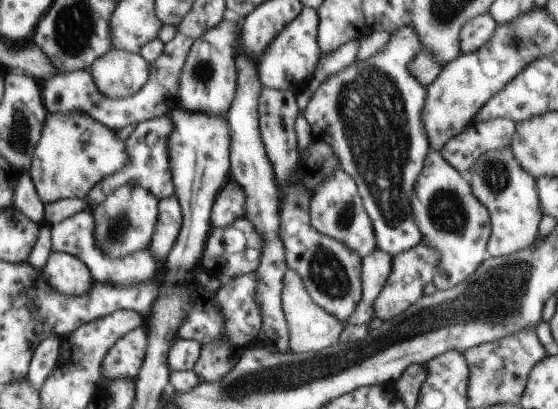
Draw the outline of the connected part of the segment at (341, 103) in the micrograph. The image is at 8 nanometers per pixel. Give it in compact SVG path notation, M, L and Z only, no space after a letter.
M401 27L397 32L391 34L389 43L387 43L379 53L371 55L371 57L365 59L365 61L355 61L342 71L327 77L327 79L325 79L323 83L319 85L319 88L317 88L312 94L307 108L302 113L304 119L309 123L313 142L327 143L338 156L340 162L338 167L355 181L359 196L362 198L365 212L370 218L373 227L376 250L383 251L389 256L403 254L422 243L422 236L420 235L419 229L414 223L414 218L411 218L410 194L413 192L414 184L416 183L418 176L421 174L425 159L432 148L430 147L430 142L422 121L422 110L426 102L426 88L421 86L421 83L419 83L408 69L408 64L420 53L421 49L422 44L419 42L418 36L415 34L412 27Z

